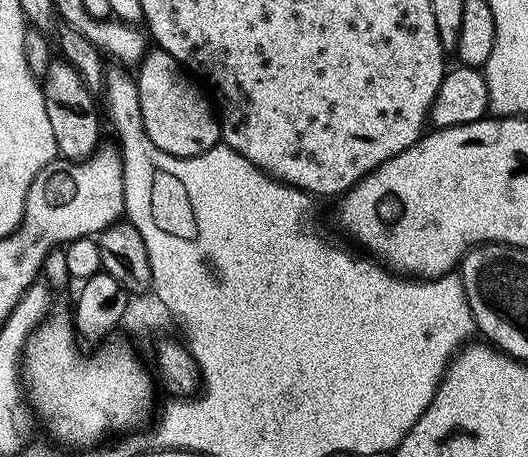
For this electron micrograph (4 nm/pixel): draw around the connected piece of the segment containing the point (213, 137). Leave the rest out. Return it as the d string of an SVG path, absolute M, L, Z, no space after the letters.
M160 47L150 48L138 64L135 80L145 87L142 117L148 137L173 157L194 157L220 144L221 129L210 100L201 97L177 60Z

